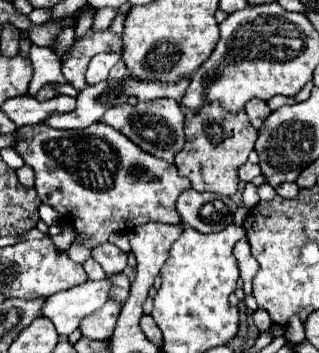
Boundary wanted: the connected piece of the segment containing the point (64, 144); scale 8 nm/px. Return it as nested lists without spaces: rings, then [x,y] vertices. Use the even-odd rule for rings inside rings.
[[[99,121],[79,131],[59,131],[49,125],[29,125],[17,129],[17,133],[21,135],[17,141],[17,151],[25,159],[25,165],[35,171],[35,191],[39,199],[51,205],[77,231],[87,235],[89,239],[81,241],[87,247],[97,247],[111,233],[123,233],[151,221],[181,225],[175,201],[179,193],[191,187],[191,181],[181,177],[175,165],[141,151],[133,141],[113,127]]]

